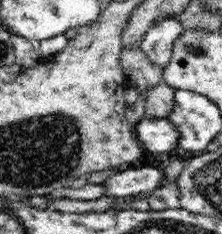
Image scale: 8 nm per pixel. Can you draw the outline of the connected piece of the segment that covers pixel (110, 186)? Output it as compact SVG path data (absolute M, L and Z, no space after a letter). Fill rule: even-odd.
M153 166L118 171L103 182L103 194L110 197L130 197L152 191L164 181L164 172Z

